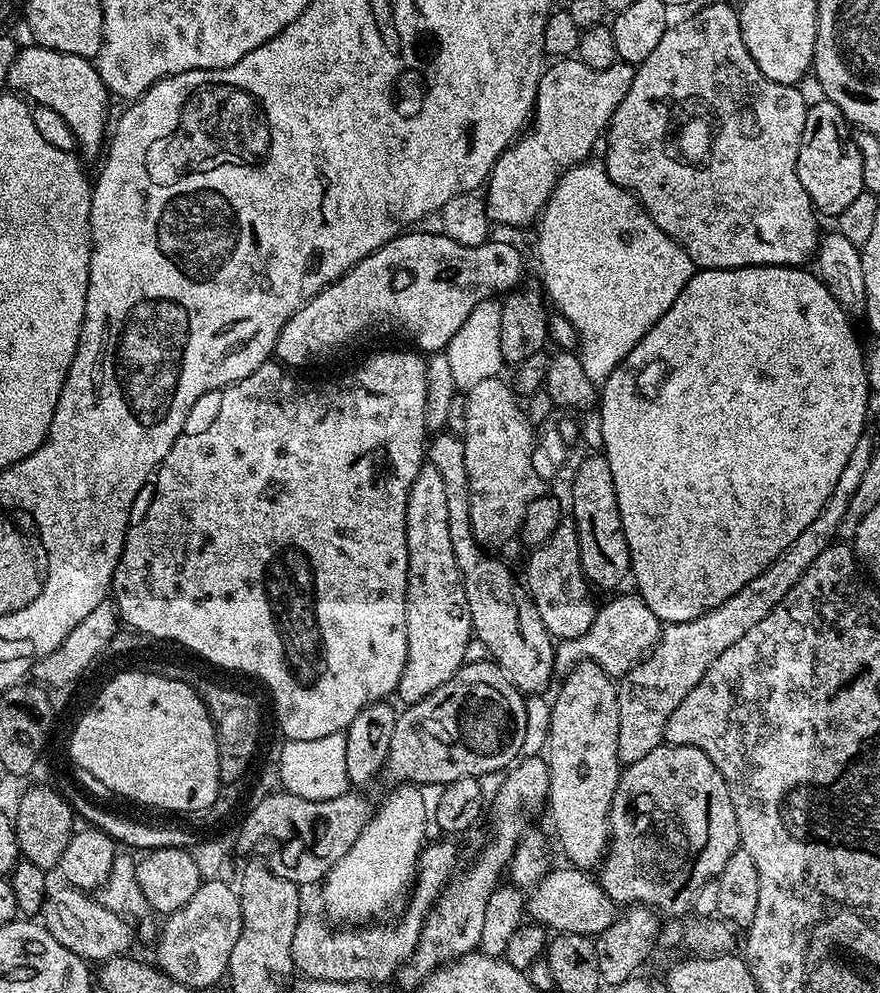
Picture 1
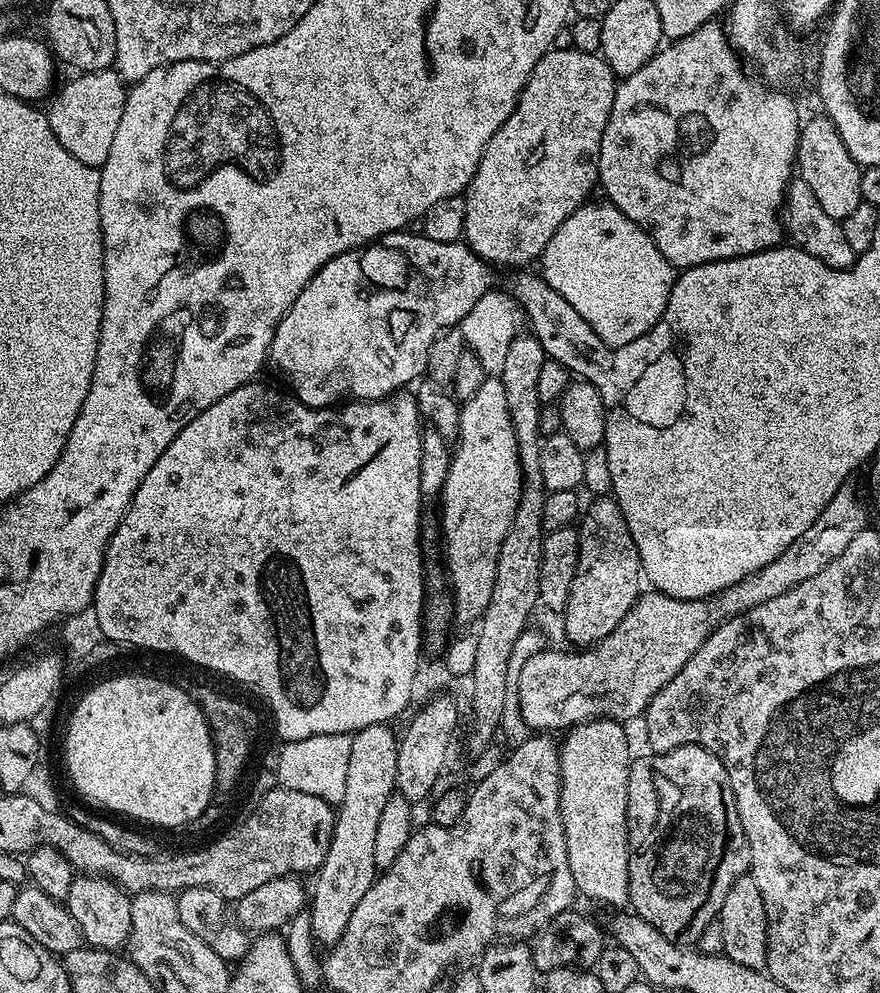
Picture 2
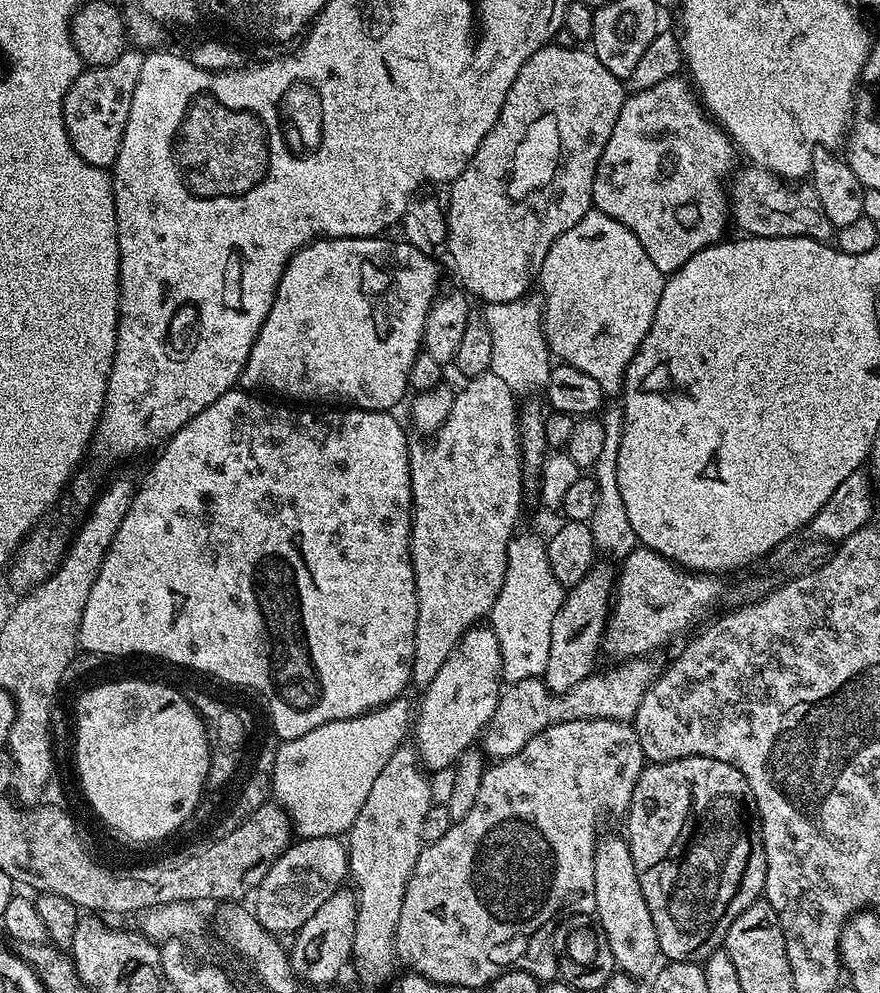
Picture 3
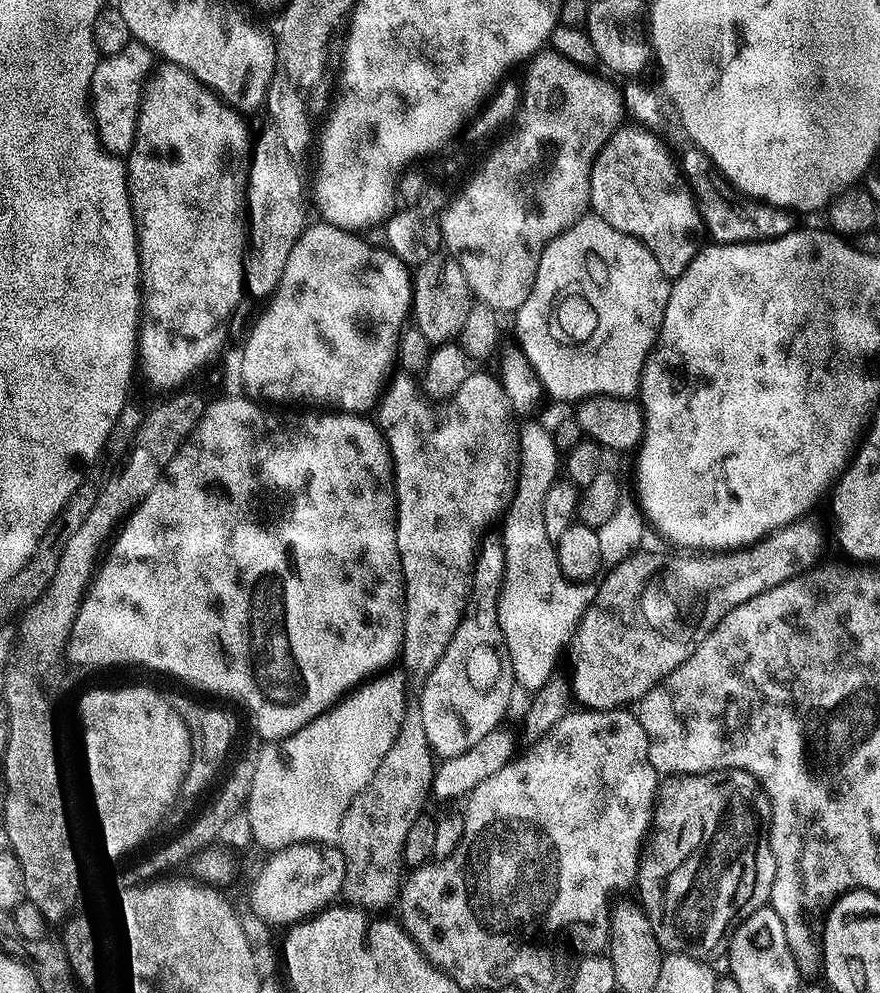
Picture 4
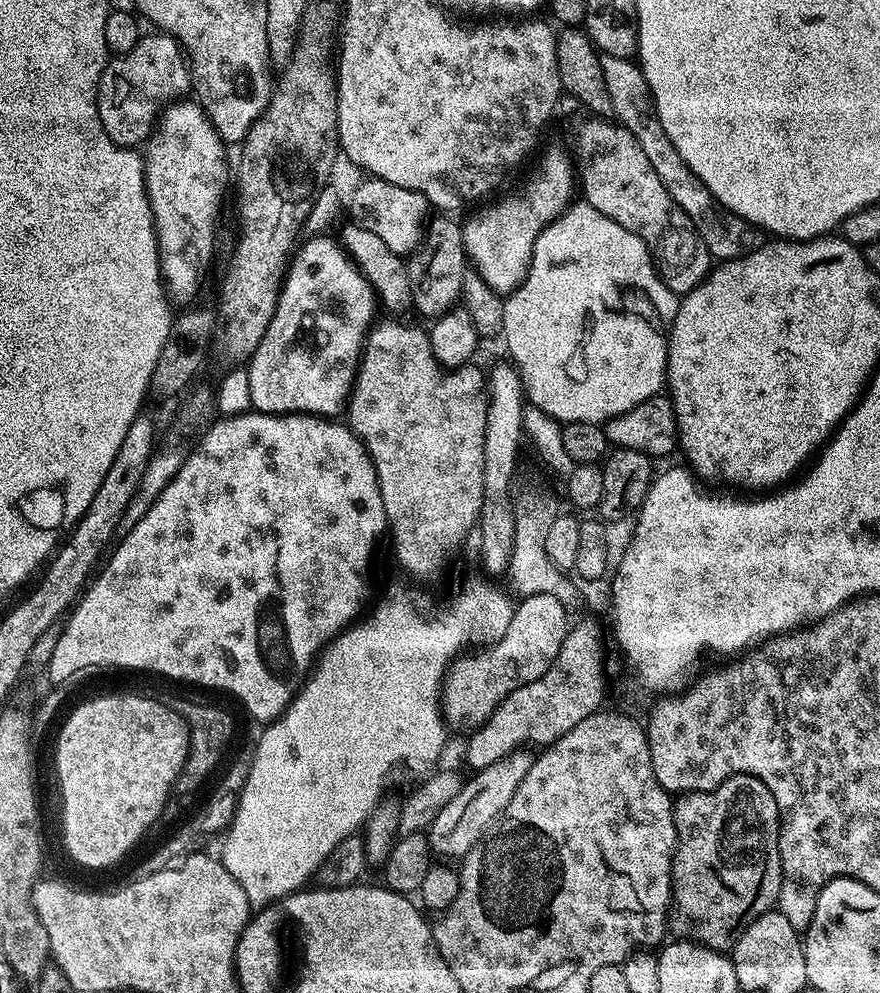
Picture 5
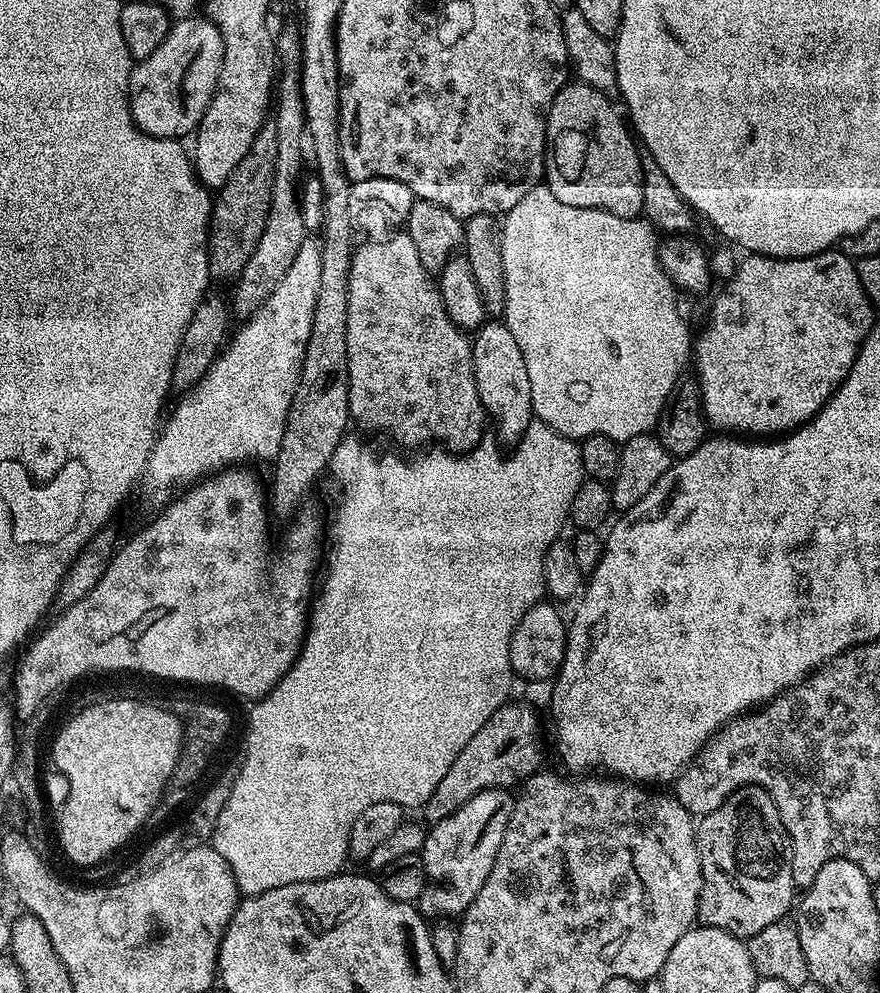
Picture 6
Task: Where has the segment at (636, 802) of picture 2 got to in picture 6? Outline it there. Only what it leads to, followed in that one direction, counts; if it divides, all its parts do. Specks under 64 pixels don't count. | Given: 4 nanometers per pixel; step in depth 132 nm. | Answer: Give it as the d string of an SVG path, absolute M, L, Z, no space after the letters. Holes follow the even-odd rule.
M745 786L729 791L718 810L699 817L696 824L696 845L704 879L696 907L701 925L747 938L758 934L758 930L763 930L765 926L770 926L770 922L785 919L793 911L798 889L792 877L792 857L786 847L786 833L778 814L778 806L765 788Z

